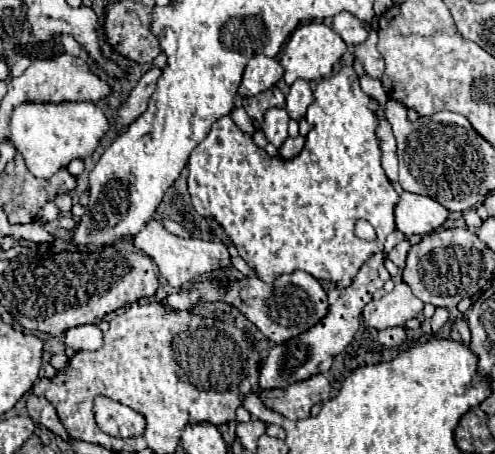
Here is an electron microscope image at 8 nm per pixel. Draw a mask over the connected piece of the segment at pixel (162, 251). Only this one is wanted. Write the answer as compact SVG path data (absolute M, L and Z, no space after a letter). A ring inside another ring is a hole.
M151 218L149 224L145 224L145 228L131 238L131 242L135 244L135 248L139 248L141 252L145 252L147 256L151 256L155 260L155 264L161 270L161 276L173 288L179 288L185 282L197 278L201 274L207 274L207 272L211 272L215 268L231 266L229 252L227 252L227 246L223 242L207 242L207 240L201 240L201 238L175 236L169 230L165 230L165 226L155 218Z

